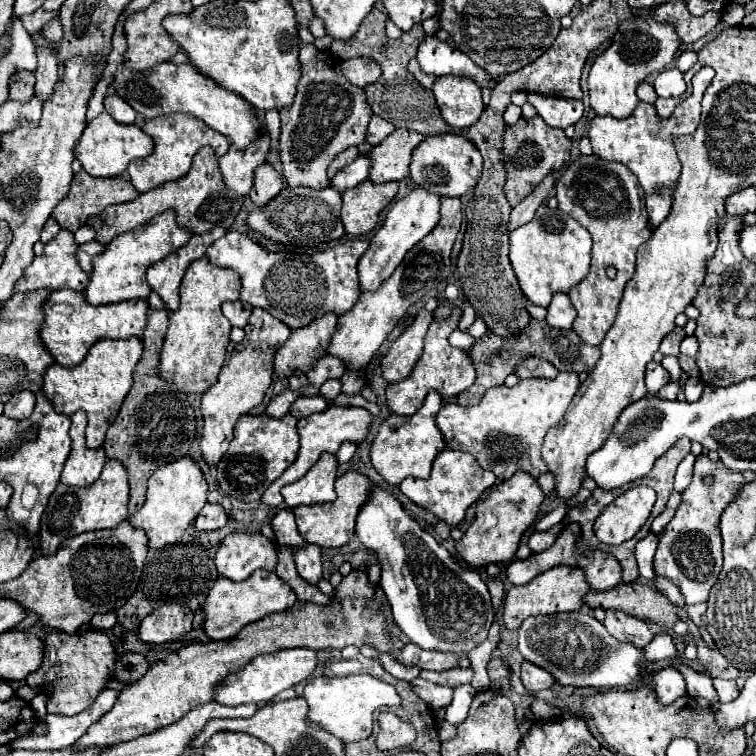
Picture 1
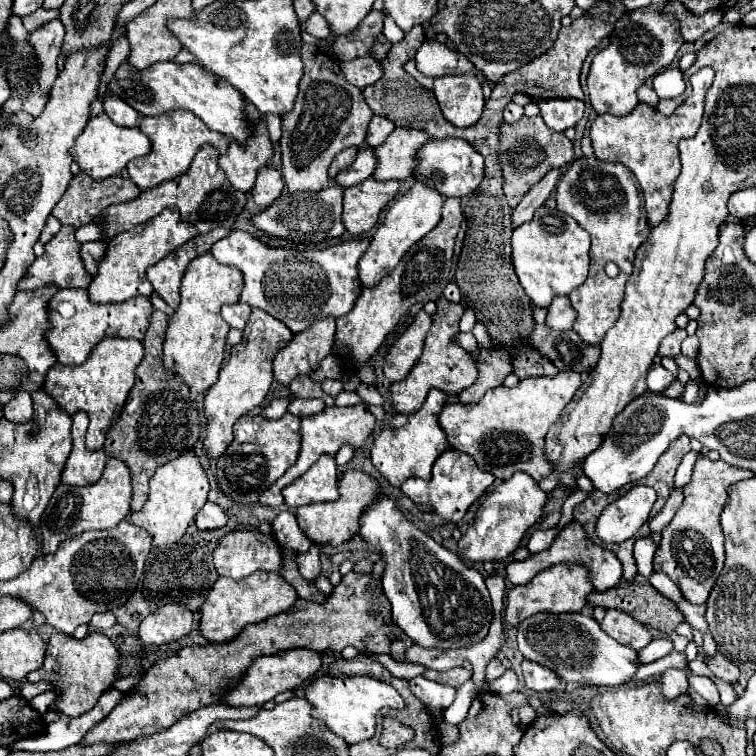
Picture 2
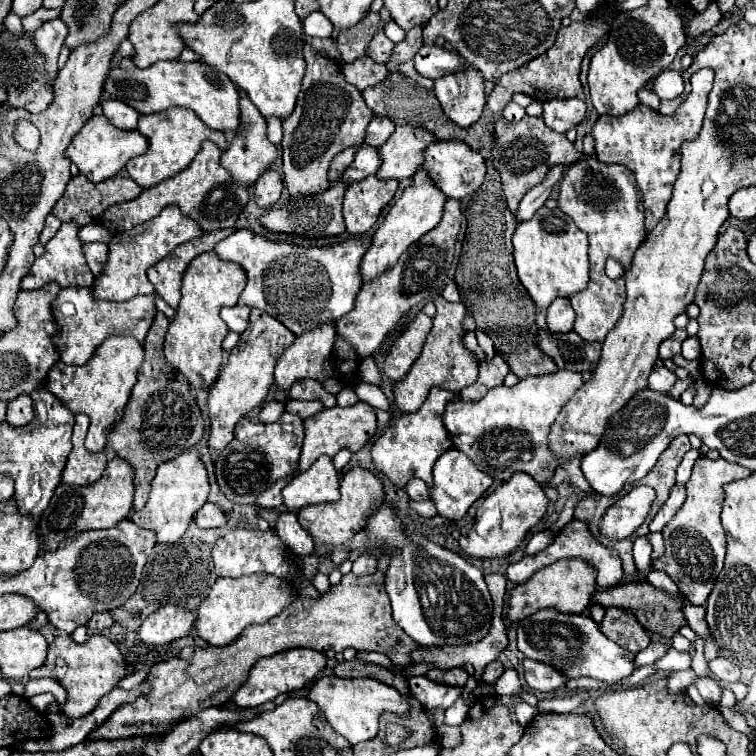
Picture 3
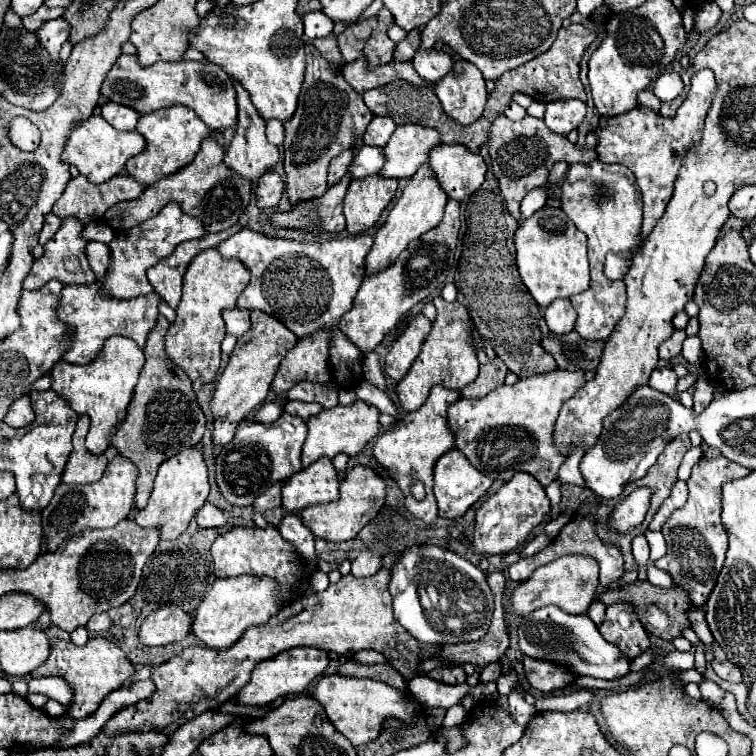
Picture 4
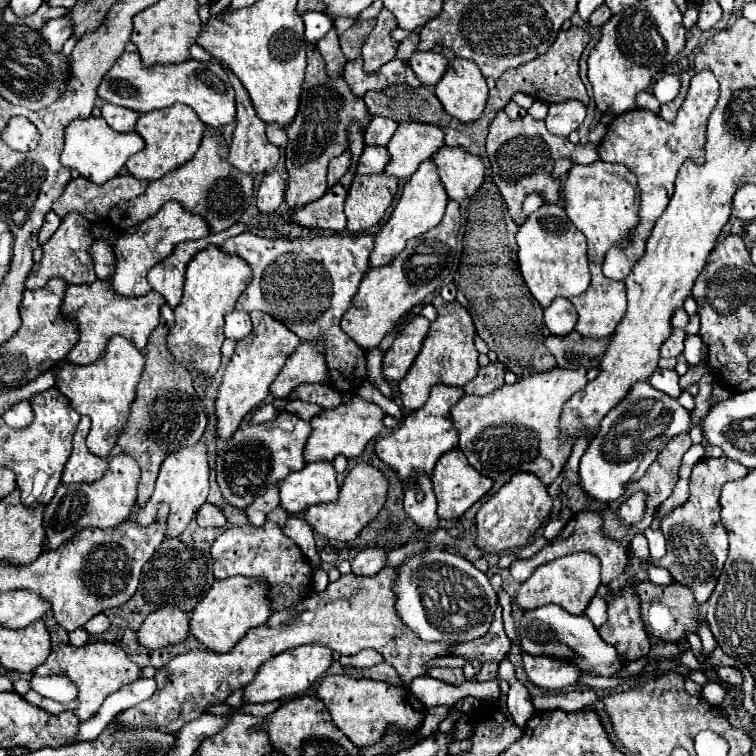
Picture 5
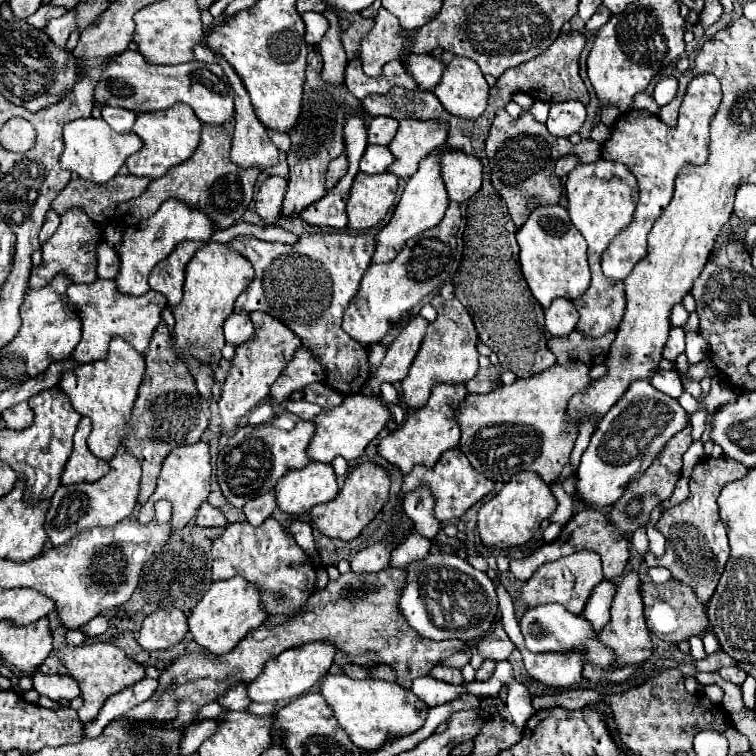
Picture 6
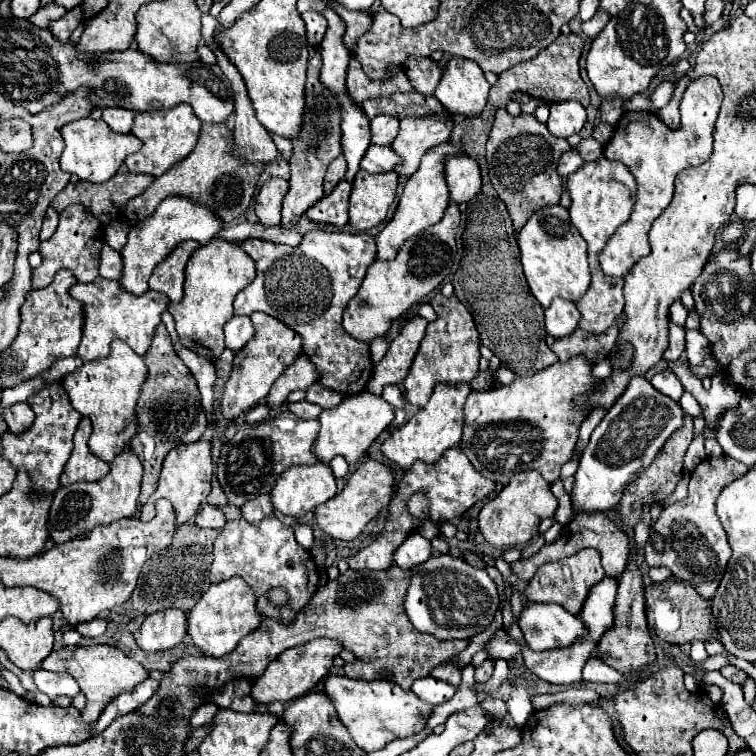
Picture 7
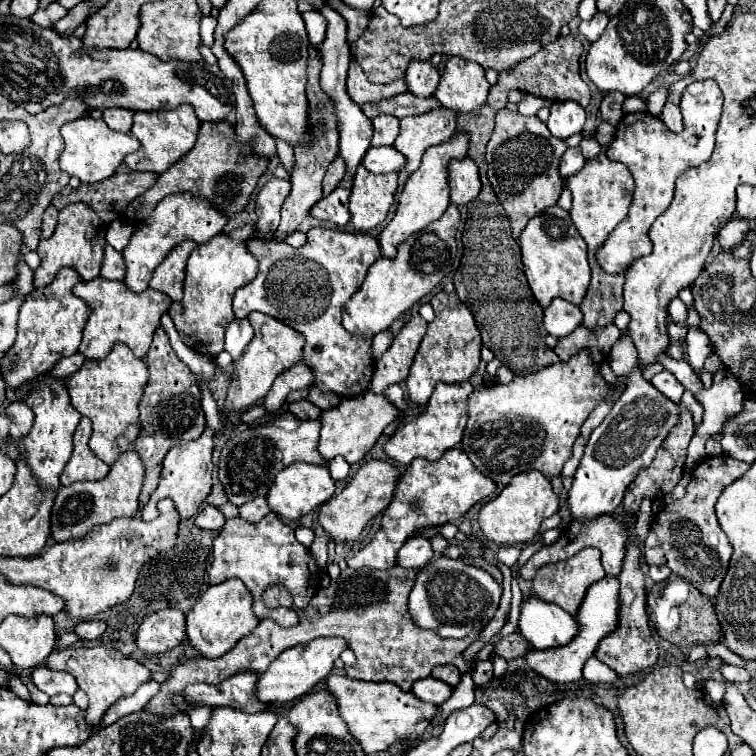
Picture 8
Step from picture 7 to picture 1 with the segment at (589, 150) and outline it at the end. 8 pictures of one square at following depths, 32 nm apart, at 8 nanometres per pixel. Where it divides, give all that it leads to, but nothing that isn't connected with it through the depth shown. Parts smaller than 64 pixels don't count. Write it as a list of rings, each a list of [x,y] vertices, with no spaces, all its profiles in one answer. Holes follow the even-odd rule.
[[[540,116],[520,118],[516,124],[506,126],[504,134],[504,156],[508,162],[508,178],[506,178],[506,198],[510,206],[520,204],[532,190],[556,168],[562,168],[570,158],[570,138],[558,128],[544,124]]]

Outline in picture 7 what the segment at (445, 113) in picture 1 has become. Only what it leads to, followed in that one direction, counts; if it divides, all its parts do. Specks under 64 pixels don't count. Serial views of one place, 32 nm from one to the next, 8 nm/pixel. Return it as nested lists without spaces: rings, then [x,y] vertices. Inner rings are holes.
[[[452,58],[444,68],[434,96],[450,114],[480,116],[486,106],[490,84],[480,66],[468,58]]]

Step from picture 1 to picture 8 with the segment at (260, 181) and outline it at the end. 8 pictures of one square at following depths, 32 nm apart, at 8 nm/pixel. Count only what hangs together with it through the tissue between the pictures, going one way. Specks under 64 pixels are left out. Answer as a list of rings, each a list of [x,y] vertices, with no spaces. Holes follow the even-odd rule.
[[[272,178],[260,188],[256,196],[256,216],[258,216],[258,228],[262,232],[278,228],[280,208],[288,192],[290,192],[290,182],[280,178]]]

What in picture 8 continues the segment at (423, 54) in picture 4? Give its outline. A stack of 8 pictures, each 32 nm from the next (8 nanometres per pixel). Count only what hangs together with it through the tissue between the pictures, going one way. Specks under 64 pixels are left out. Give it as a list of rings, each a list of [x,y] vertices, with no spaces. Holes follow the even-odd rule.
[[[412,60],[412,64],[408,64],[406,84],[412,94],[424,96],[424,98],[434,94],[438,80],[440,80],[438,68],[432,66],[428,60]]]

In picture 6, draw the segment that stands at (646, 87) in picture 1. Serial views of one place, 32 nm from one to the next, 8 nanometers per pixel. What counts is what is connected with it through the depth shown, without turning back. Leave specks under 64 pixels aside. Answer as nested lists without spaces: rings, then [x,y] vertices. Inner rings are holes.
[[[646,92],[634,96],[634,108],[638,108],[638,110],[650,110],[654,114],[658,114],[658,110],[660,110],[660,106],[654,102],[654,98],[648,96]]]

